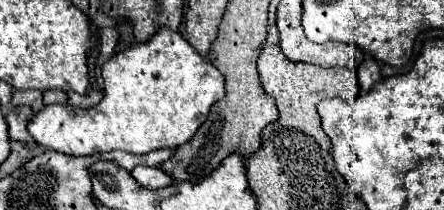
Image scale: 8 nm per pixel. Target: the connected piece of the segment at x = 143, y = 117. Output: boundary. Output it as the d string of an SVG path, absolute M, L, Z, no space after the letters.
M158 27L148 41L136 43L110 57L102 67L102 75L104 97L96 107L76 109L68 105L48 105L34 115L34 119L28 123L28 131L38 145L66 155L96 155L116 149L142 155L154 149L176 149L198 131L198 127L206 121L210 107L226 93L222 73L180 33L168 27Z

